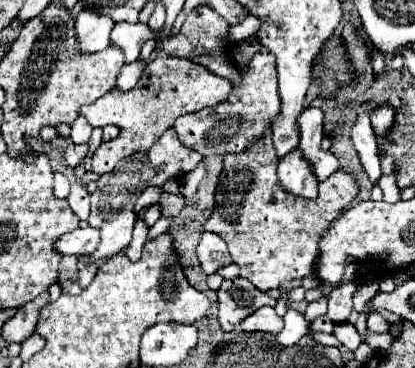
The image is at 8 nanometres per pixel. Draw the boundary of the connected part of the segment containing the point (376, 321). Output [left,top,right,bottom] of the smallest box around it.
[368,311,390,333]

